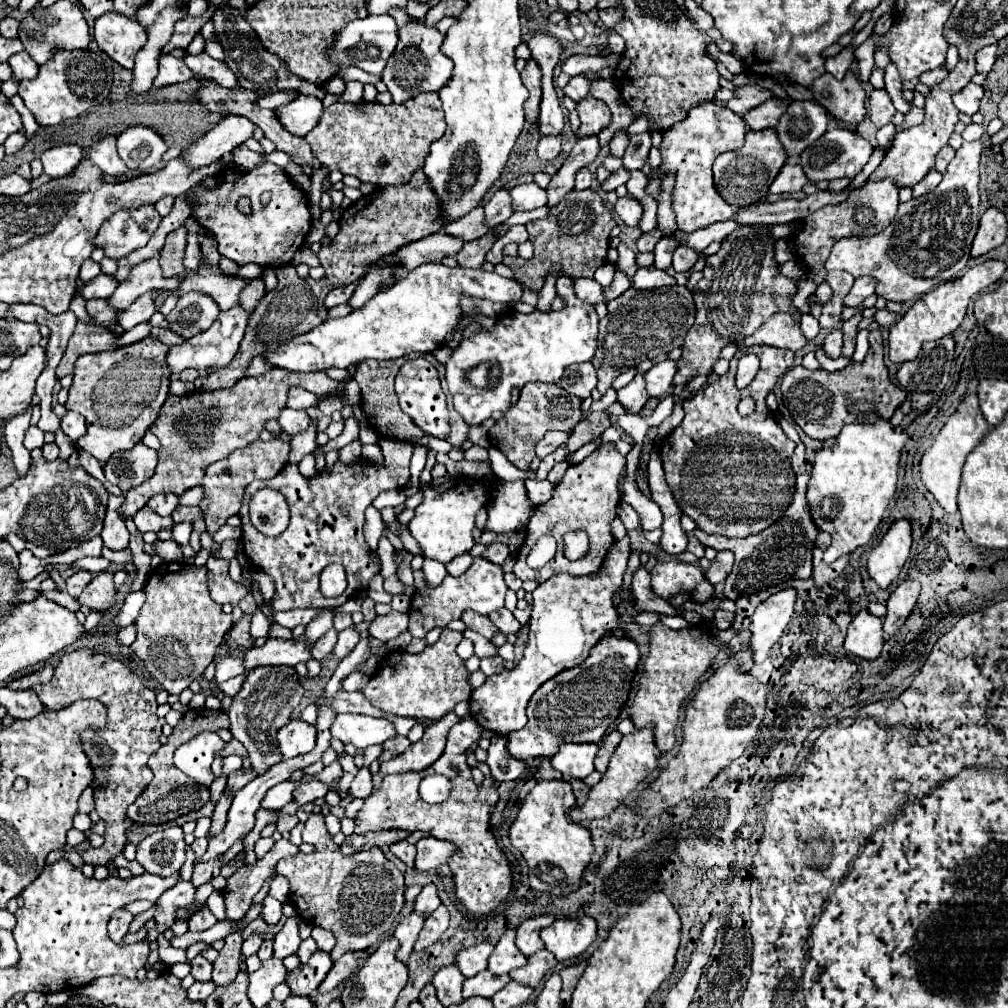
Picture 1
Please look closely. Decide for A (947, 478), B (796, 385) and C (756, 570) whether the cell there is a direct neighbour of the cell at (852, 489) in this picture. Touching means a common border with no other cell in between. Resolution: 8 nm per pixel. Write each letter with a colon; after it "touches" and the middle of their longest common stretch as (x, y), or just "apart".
A: apart
B: touches (858, 423)
C: touches (808, 504)

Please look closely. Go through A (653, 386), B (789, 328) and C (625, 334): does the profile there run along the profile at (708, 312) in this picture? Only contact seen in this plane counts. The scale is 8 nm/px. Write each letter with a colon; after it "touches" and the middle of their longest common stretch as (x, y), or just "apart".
A: touches (674, 374)
B: touches (767, 319)
C: touches (694, 318)

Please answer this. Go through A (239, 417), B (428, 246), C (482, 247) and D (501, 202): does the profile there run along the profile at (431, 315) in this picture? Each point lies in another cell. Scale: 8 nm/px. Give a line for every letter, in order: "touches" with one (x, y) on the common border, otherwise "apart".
A: touches (298, 373)
B: touches (422, 264)
C: touches (469, 267)
D: apart

